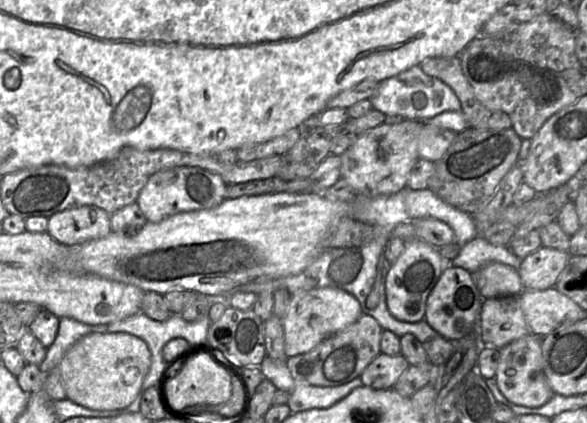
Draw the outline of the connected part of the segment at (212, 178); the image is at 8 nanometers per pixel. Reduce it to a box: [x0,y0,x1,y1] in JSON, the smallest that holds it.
[136,166,227,223]

